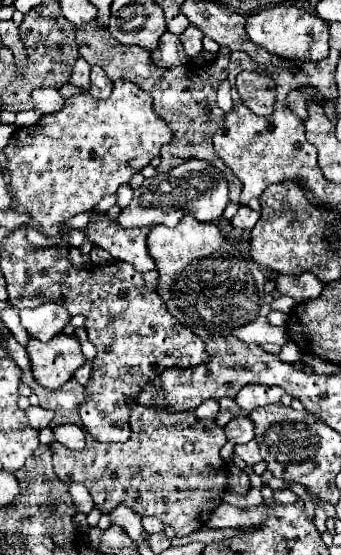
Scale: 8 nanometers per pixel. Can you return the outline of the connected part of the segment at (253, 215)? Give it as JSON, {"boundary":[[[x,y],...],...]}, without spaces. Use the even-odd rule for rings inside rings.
{"boundary":[[[240,205],[238,213],[232,217],[232,225],[234,227],[240,227],[240,229],[252,229],[258,219],[260,219],[260,213],[258,211],[252,211],[250,207]]]}

